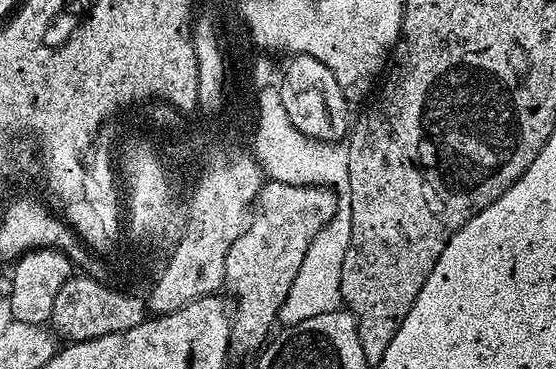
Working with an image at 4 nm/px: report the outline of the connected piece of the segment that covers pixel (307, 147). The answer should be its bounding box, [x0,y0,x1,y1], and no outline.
[272,98,352,327]

